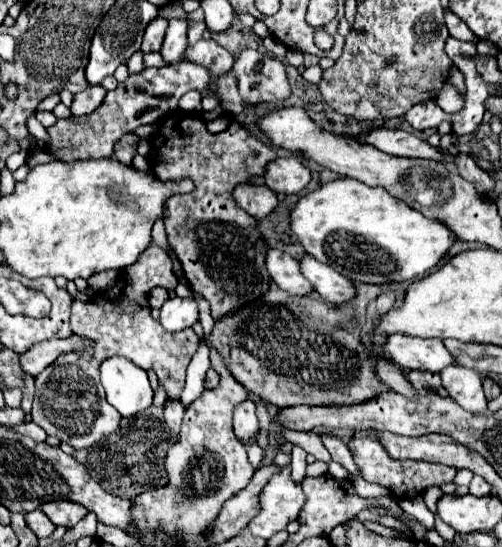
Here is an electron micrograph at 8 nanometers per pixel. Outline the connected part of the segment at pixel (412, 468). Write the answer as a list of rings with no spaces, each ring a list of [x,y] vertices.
[[[355,431],[351,435],[351,441],[347,443],[347,447],[351,449],[351,455],[355,457],[355,465],[359,465],[361,477],[369,483],[377,483],[377,485],[391,489],[391,493],[397,499],[411,499],[411,497],[415,497],[415,493],[421,495],[431,485],[451,483],[457,473],[455,469],[441,465],[441,463],[425,463],[425,461],[409,461],[409,459],[403,461],[403,459],[389,457],[379,441],[377,431]]]

